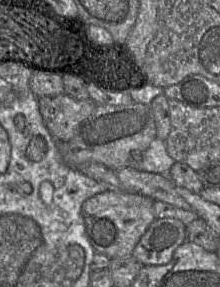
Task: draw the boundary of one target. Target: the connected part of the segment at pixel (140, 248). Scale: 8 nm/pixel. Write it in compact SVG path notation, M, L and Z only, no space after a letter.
M174 217L155 219L135 246L132 257L142 266L168 264L174 251L187 241L186 228Z

